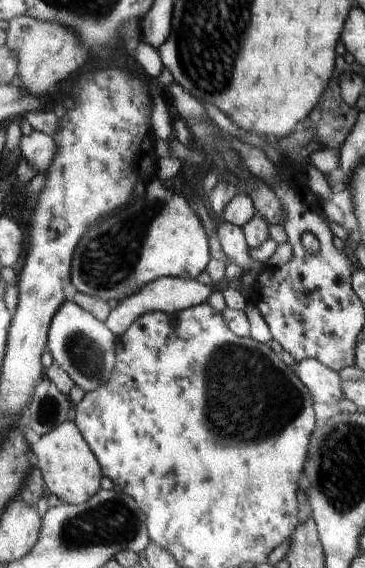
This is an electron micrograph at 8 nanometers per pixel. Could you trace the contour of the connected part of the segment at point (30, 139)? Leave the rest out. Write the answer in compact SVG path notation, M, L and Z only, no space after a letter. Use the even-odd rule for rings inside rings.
M32 130L29 135L21 134L19 150L36 173L44 173L51 166L57 152L57 141L48 134Z

